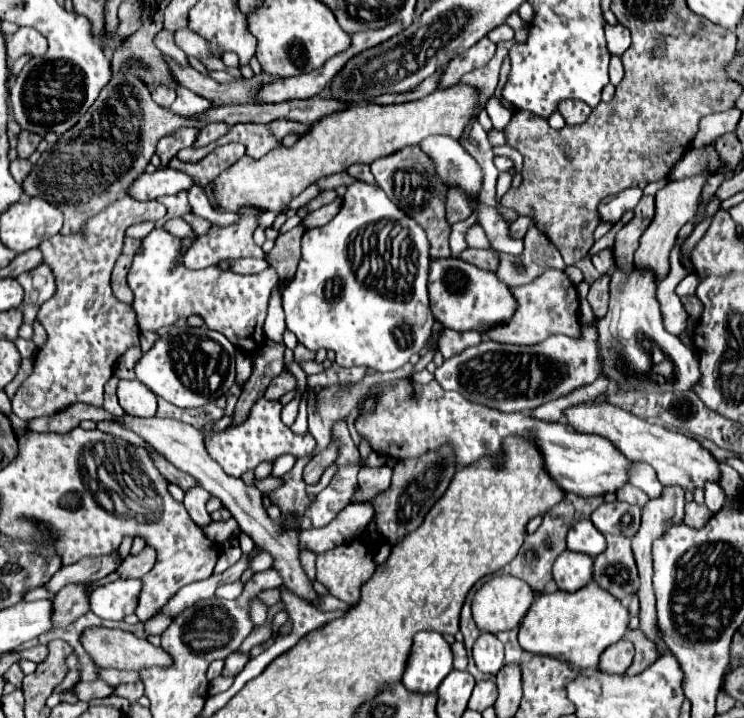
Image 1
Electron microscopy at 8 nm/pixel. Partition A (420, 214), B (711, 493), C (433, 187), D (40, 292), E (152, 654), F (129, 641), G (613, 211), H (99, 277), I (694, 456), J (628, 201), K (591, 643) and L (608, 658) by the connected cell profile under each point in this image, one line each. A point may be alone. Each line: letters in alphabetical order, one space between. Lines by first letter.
A C
B
D
E F
G J
H
I
K
L

